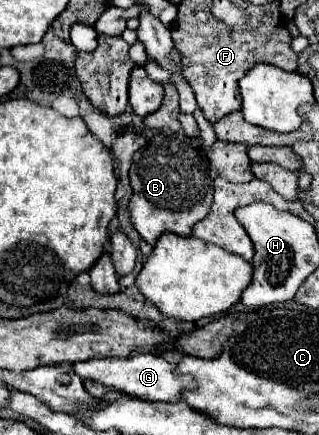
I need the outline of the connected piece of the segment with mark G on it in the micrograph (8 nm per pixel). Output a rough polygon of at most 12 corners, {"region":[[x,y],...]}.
{"region":[[164,356],[74,362],[96,380],[142,400],[178,402],[194,378]]}

